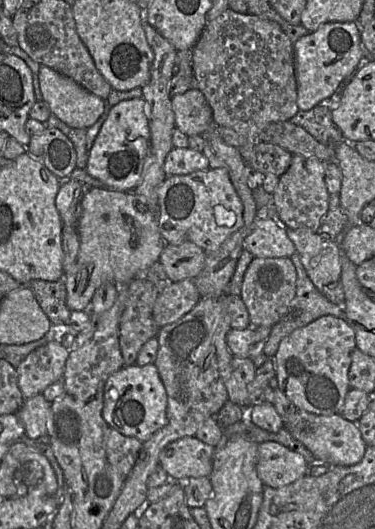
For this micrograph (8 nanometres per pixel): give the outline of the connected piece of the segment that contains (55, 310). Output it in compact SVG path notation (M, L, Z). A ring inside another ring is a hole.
M65 276L57 281L35 279L27 286L52 325L68 325L71 309L67 306Z

